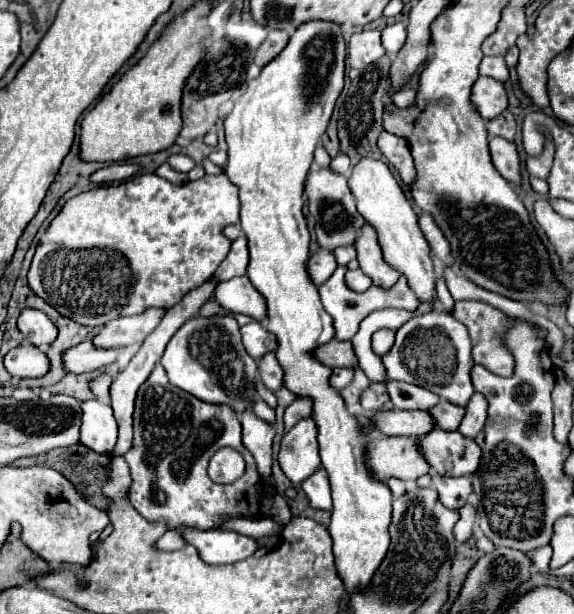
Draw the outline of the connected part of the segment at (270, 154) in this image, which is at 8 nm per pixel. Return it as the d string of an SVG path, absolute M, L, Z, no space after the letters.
M310 20L306 24L300 24L300 28L294 30L294 34L290 36L288 40L288 46L270 62L262 68L260 76L256 80L252 80L248 84L248 90L244 92L244 96L234 104L234 110L230 112L230 116L224 120L224 128L226 128L226 142L228 142L228 162L226 162L226 176L230 178L230 182L234 186L238 186L240 190L240 226L242 226L242 232L244 236L248 238L248 250L250 250L250 264L248 264L248 278L250 282L254 284L254 288L266 298L266 304L268 304L268 322L266 322L266 330L272 332L278 340L278 348L276 348L276 358L278 362L282 364L284 372L286 372L286 388L290 392L294 392L296 396L310 396L314 400L314 410L312 410L312 418L316 420L316 426L318 426L318 444L320 444L320 458L322 458L322 466L326 468L328 476L330 476L330 486L332 486L332 500L334 500L334 510L332 510L332 522L328 526L330 530L330 536L332 536L332 552L334 552L334 558L336 558L336 568L338 568L338 574L342 576L344 580L344 586L348 592L352 590L358 590L358 588L364 588L370 578L374 576L376 568L380 566L382 558L386 556L386 550L388 550L388 544L390 544L390 536L388 536L388 526L390 526L390 518L392 518L392 492L386 484L382 482L376 482L366 464L364 464L364 446L366 446L366 438L362 438L362 432L360 432L360 426L356 422L356 418L346 410L340 394L336 390L330 388L328 384L328 376L332 374L332 370L324 364L320 364L314 356L312 356L312 350L316 346L322 346L326 342L330 342L334 338L334 328L332 328L332 318L330 314L324 310L322 302L320 302L320 296L318 296L318 290L316 286L310 282L308 274L306 274L306 260L308 260L308 244L310 244L310 234L306 230L306 218L302 214L302 192L304 192L304 182L306 182L306 174L308 174L308 168L314 160L314 150L322 138L322 134L326 132L328 128L328 122L330 122L330 116L332 116L332 110L334 110L334 104L344 88L344 70L346 70L346 48L348 48L348 42L342 34L342 26L340 24L330 24L326 20Z

